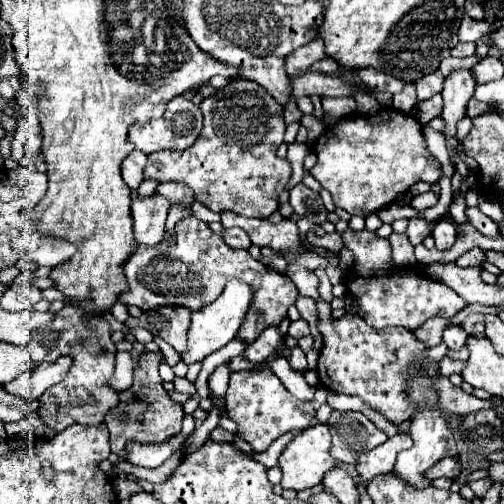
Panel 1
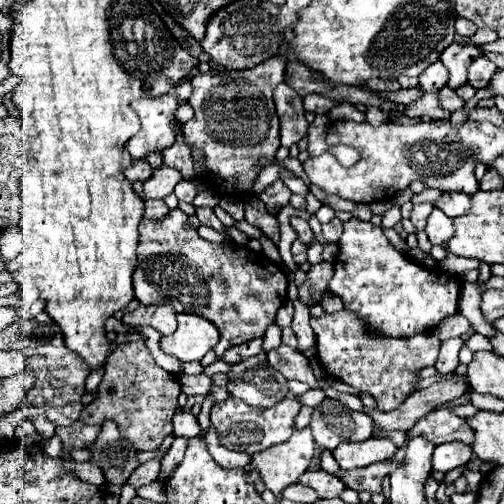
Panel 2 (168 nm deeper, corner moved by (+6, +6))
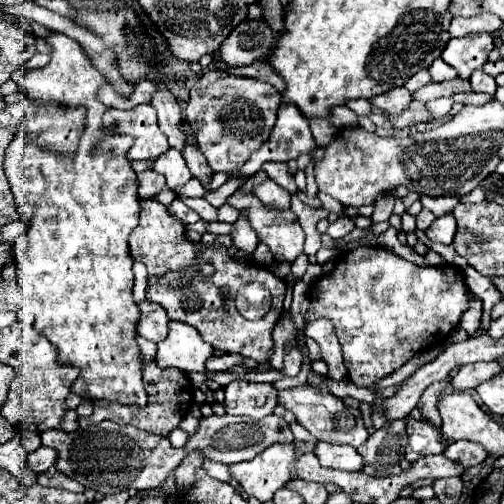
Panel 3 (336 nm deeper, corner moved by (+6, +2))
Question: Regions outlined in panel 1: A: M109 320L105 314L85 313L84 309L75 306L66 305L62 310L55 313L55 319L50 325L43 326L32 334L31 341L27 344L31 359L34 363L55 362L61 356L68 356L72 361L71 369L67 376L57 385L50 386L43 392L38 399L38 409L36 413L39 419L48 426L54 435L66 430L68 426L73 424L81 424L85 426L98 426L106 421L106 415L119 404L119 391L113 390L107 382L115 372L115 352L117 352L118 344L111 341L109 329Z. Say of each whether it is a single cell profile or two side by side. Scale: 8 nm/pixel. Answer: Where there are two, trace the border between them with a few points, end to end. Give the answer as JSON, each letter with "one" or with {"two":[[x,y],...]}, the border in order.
{"A":"one"}

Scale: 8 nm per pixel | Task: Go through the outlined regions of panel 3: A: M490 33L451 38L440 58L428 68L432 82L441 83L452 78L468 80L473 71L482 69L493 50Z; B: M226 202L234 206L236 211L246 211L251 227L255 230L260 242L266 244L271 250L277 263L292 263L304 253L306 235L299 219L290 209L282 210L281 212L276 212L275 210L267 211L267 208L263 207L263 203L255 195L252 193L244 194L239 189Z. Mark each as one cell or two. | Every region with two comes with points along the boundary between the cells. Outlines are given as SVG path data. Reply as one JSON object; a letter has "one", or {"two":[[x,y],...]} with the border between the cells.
{"A":{"two":[[440,58],[456,72],[458,77]]},"B":"one"}

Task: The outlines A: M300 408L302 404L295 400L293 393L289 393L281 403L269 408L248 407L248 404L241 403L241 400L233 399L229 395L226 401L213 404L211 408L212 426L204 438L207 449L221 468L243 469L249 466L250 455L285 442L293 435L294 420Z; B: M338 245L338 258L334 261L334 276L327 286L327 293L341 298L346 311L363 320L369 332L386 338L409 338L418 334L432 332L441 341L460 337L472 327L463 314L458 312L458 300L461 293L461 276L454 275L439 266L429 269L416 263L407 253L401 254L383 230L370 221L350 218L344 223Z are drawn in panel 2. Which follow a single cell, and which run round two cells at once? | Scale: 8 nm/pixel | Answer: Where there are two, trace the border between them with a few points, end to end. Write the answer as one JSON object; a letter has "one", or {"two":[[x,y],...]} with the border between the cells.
{"A":{"two":[[211,427],[216,432],[218,441],[224,447],[249,455]]},"B":{"two":[[457,310],[452,315],[447,316],[431,331]]}}

